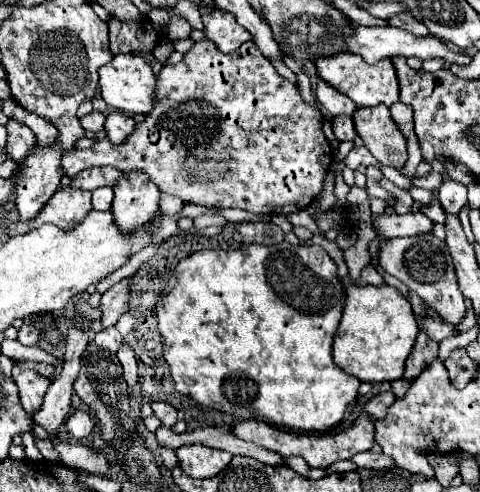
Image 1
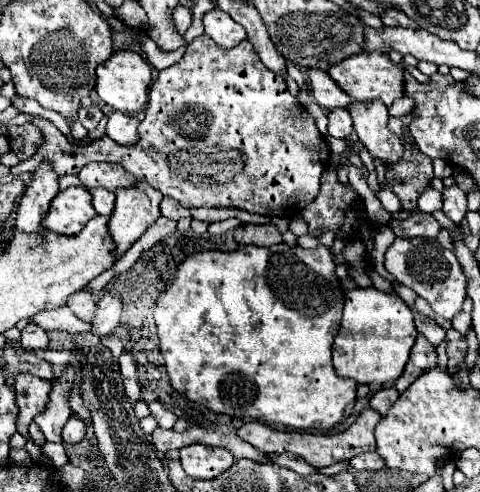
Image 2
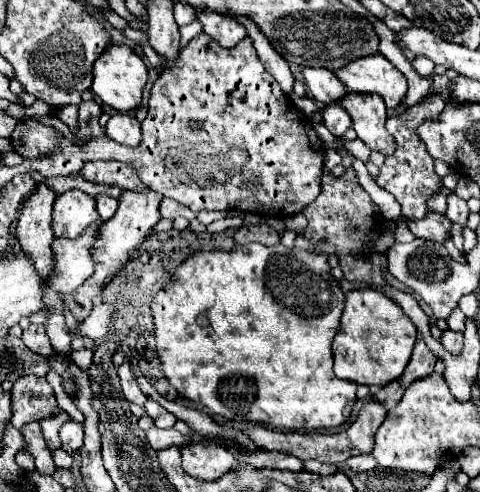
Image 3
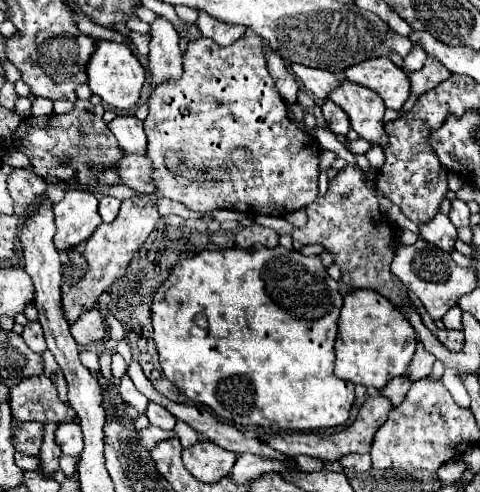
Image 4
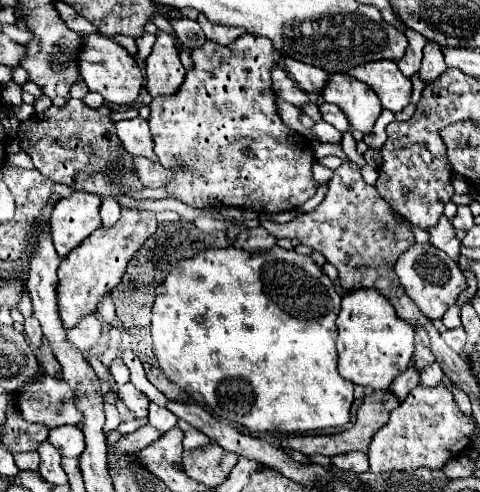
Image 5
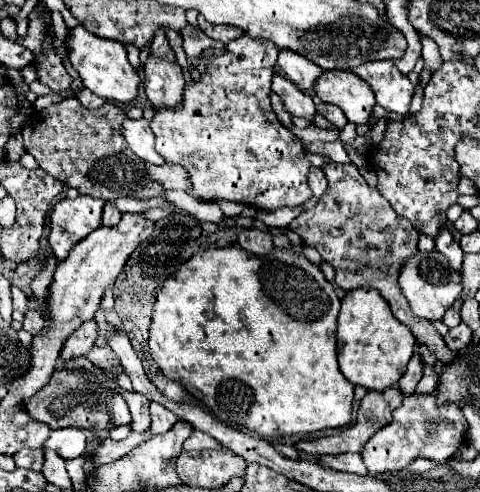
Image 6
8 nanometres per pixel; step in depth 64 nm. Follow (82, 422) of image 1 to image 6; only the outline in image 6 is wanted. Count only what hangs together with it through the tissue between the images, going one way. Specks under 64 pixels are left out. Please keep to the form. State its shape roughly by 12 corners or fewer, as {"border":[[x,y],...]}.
{"border":[[52,430],[44,448],[64,460],[86,454],[82,430]]}

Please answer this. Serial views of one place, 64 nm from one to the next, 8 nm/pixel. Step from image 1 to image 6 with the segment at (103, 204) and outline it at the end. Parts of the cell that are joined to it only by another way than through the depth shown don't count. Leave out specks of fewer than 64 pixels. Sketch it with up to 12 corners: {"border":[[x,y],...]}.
{"border":[[110,202],[104,206],[102,224],[116,226],[120,222],[120,210]]}

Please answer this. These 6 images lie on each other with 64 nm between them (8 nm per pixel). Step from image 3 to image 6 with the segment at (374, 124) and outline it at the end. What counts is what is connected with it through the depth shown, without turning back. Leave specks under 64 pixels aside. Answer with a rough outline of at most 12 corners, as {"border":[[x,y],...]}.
{"border":[[346,70],[314,84],[322,102],[340,106],[358,126],[376,106],[372,88]]}

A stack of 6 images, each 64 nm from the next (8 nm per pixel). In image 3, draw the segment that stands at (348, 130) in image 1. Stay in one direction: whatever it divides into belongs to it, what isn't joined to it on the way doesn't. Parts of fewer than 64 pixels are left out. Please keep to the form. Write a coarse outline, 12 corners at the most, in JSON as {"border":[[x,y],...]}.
{"border":[[340,104],[322,110],[324,126],[338,138],[352,126]]}

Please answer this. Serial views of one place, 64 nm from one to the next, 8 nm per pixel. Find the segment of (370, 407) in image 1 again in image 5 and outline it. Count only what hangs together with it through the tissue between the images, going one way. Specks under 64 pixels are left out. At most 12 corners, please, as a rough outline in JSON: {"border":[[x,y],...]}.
{"border":[[414,366],[392,382],[390,392],[398,400],[408,396],[420,382]]}

